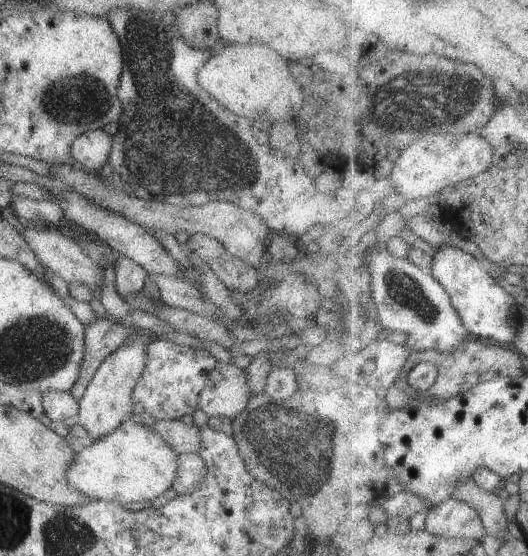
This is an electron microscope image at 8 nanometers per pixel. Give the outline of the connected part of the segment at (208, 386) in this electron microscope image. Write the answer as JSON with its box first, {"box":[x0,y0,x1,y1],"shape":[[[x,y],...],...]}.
{"box":[198,363,250,420],"shape":[[[217,363],[199,392],[198,409],[207,416],[232,420],[245,409],[250,393],[245,370],[233,364]]]}

